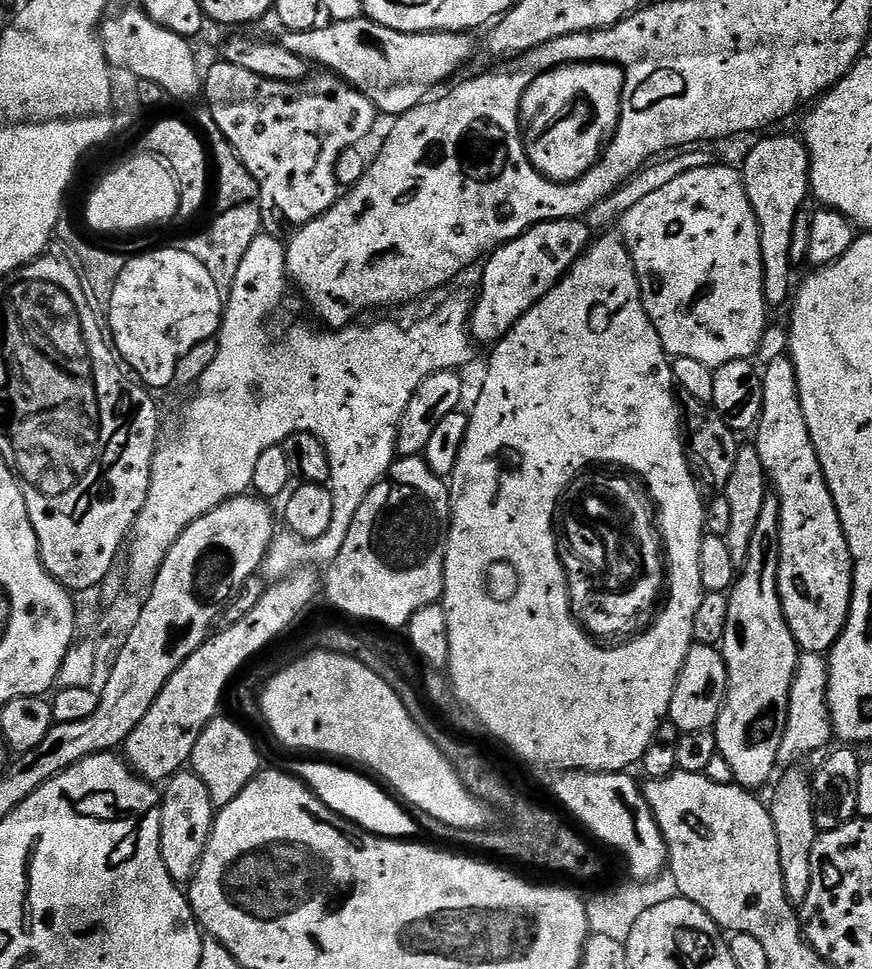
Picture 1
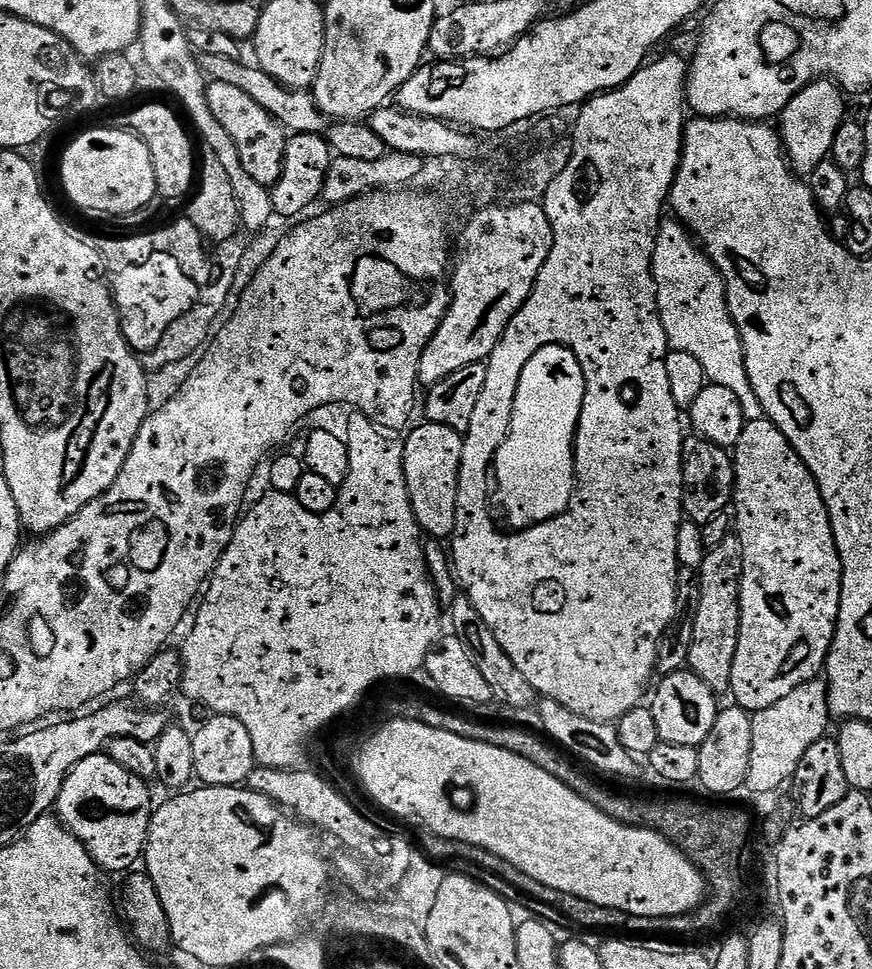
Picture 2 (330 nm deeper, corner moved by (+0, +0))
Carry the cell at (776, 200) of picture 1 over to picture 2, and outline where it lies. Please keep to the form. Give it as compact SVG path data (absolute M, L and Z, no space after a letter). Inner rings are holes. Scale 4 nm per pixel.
M825 78L808 84L787 104L778 117L780 142L784 146L784 155L793 172L807 174L818 166L818 162L833 155L836 135L844 124L845 93L837 84ZM780 123L780 124L779 124Z

